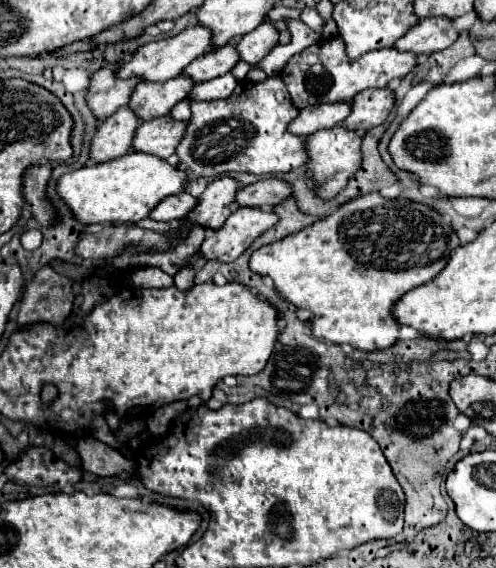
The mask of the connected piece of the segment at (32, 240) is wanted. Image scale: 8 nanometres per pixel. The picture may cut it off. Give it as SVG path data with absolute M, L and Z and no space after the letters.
M28 230L22 234L22 246L26 250L36 250L42 244L42 234L40 230Z

